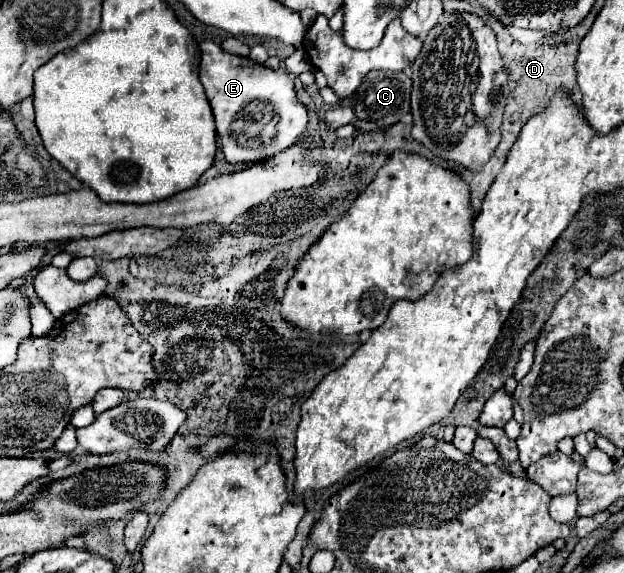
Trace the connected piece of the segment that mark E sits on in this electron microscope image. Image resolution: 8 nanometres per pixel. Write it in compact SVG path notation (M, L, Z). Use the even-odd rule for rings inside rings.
M212 40L200 44L200 80L206 88L224 158L244 168L290 148L308 126L308 110L296 98L294 82L284 68L270 70L250 58L224 52Z

